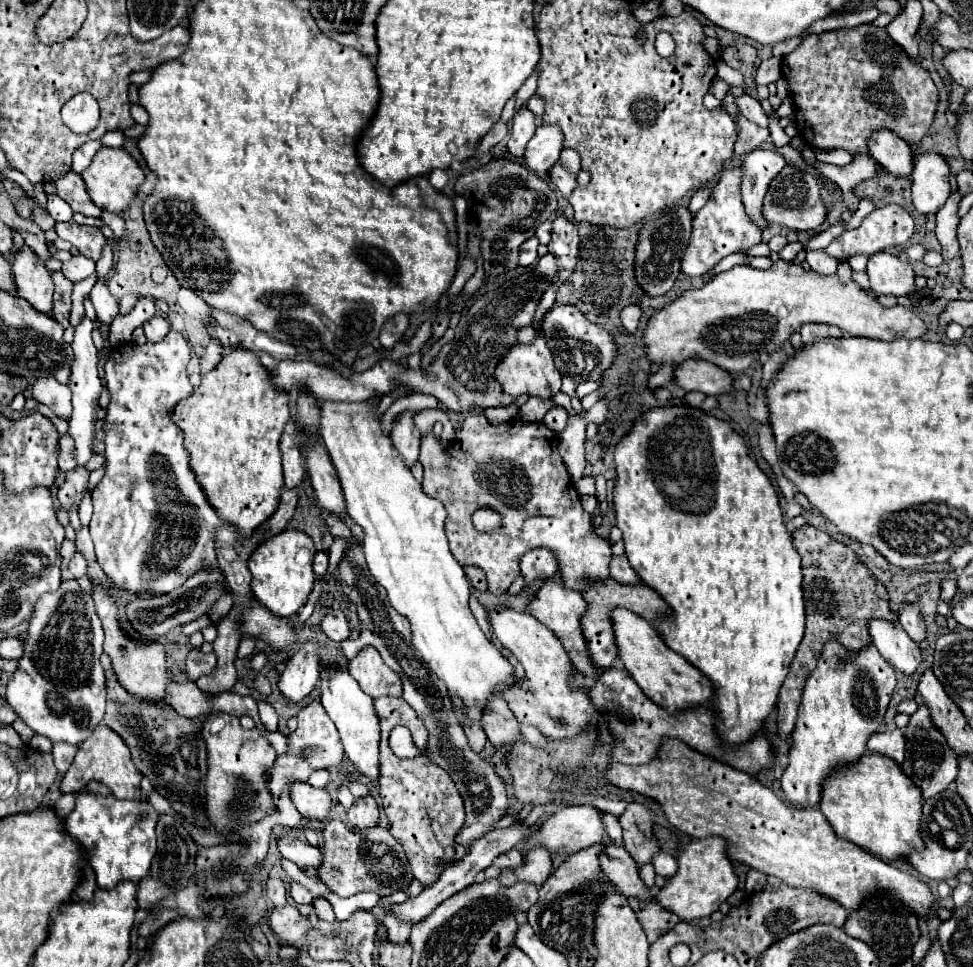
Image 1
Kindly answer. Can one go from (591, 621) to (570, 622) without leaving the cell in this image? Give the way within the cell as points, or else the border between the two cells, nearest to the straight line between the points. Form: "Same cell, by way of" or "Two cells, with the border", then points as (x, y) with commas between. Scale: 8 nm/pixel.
Two cells, with the border (581, 592), (587, 607), (580, 619), (580, 625), (582, 626), (584, 639), (587, 643), (588, 657), (591, 658), (592, 665), (600, 671)

